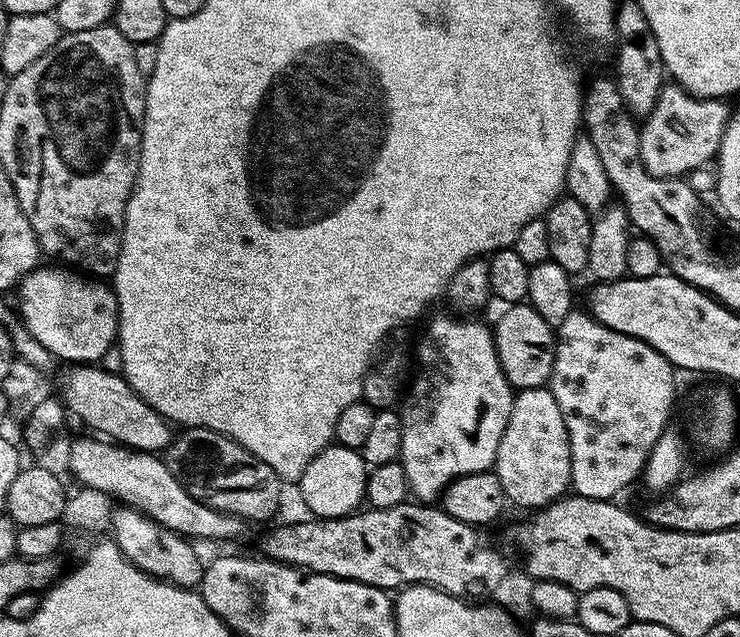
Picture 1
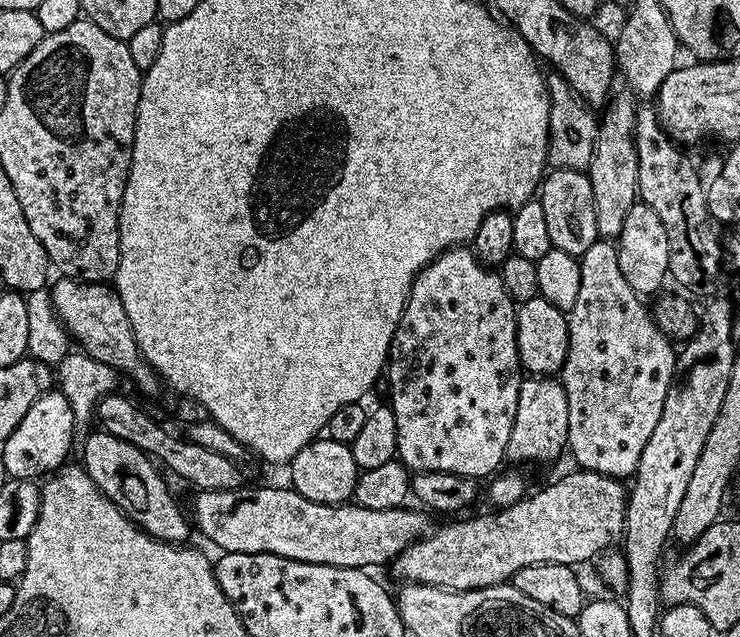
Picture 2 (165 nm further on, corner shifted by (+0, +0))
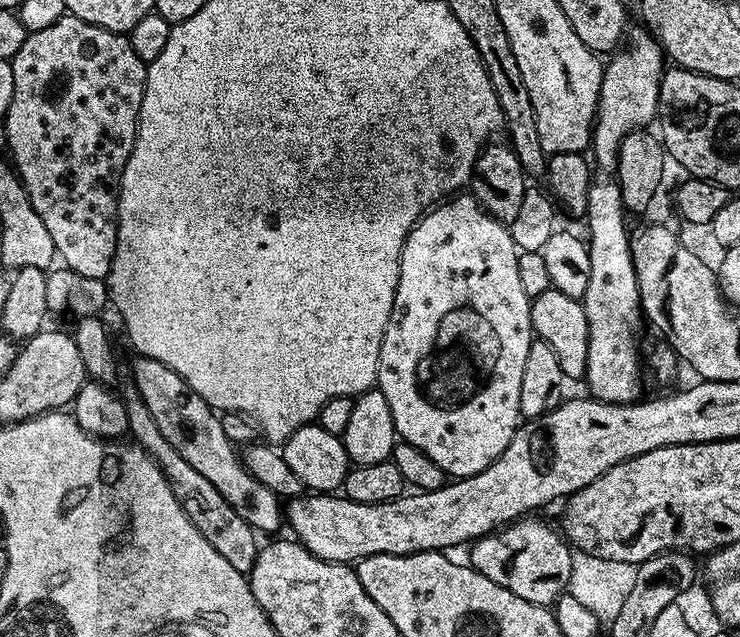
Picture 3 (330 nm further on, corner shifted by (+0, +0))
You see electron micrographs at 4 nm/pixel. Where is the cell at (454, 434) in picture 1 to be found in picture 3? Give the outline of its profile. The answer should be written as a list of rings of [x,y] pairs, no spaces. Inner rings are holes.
[[[456,194],[447,202],[441,202],[428,209],[419,222],[410,230],[400,255],[400,273],[398,274],[398,290],[394,294],[394,306],[390,310],[390,322],[386,322],[386,334],[382,334],[382,350],[378,354],[378,370],[375,387],[386,394],[386,402],[390,406],[390,414],[394,414],[394,426],[397,437],[410,446],[418,446],[422,454],[426,454],[442,470],[452,478],[473,476],[486,466],[490,466],[510,446],[510,438],[516,433],[521,423],[520,395],[522,394],[522,369],[526,366],[526,354],[530,354],[530,346],[534,339],[532,331],[531,299],[522,290],[522,282],[518,275],[518,258],[520,252],[512,237],[511,227],[495,220],[471,194]]]

